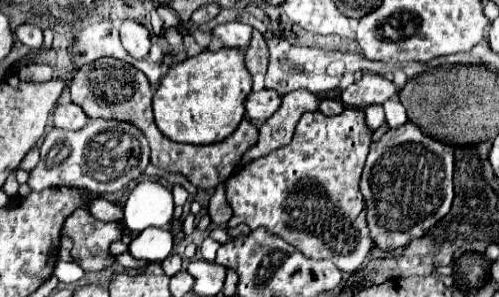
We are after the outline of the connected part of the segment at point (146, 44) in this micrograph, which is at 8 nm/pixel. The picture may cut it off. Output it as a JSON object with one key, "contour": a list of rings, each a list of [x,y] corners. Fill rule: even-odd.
{"contour":[[[127,19],[121,23],[119,33],[121,33],[121,43],[123,43],[125,51],[133,59],[145,59],[149,55],[151,37],[149,37],[147,27],[143,27],[141,23],[137,23],[133,19]]]}

